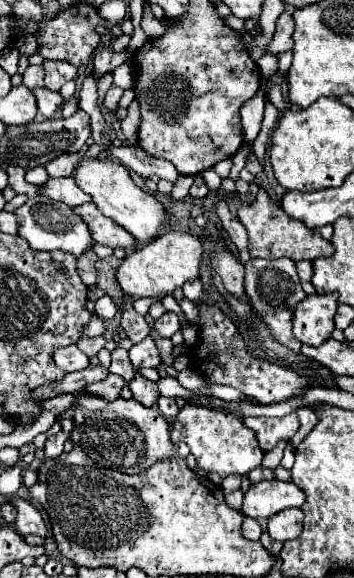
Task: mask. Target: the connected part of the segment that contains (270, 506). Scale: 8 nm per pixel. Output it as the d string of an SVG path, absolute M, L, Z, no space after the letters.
M260 481L256 485L250 485L250 489L244 493L242 513L246 517L254 519L268 519L276 515L278 511L300 507L306 501L302 489L298 489L294 483L284 481Z

